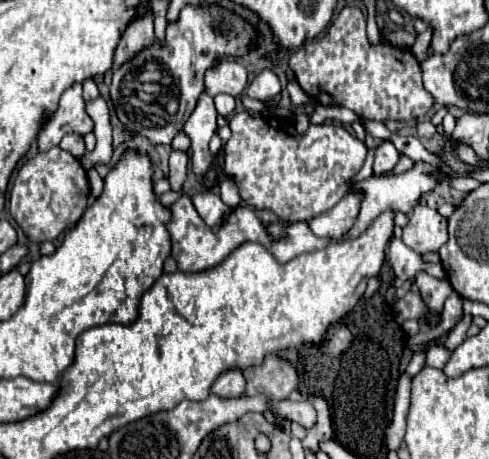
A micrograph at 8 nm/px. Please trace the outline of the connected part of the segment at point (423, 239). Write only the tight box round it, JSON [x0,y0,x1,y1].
[403,204,447,254]

